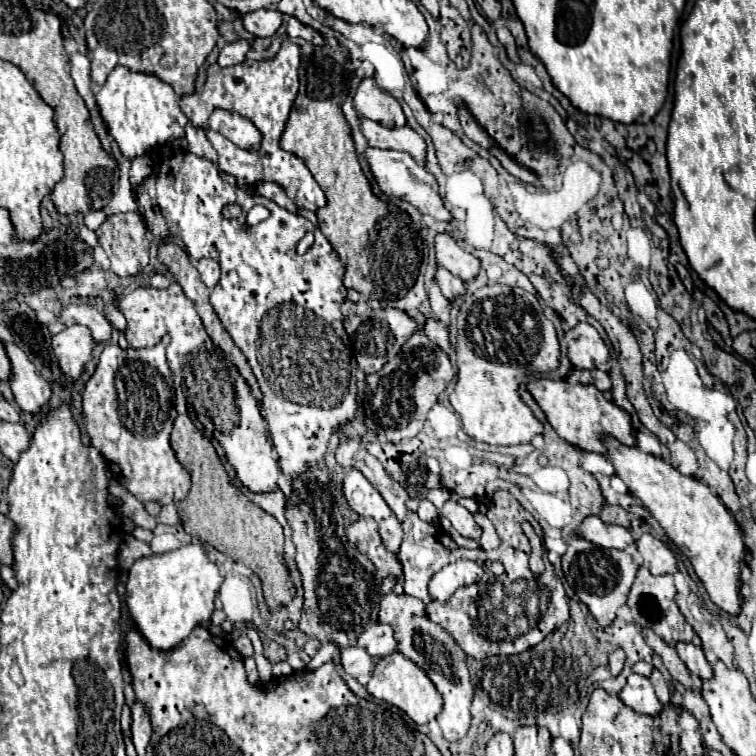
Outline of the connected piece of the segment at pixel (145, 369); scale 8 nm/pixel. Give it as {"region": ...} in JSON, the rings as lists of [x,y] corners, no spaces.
{"region":[[[106,344],[96,372],[86,382],[86,388],[82,392],[84,402],[84,420],[86,420],[86,432],[90,436],[90,442],[94,448],[98,448],[114,478],[140,502],[158,502],[158,504],[170,504],[180,502],[186,498],[190,490],[190,476],[180,466],[180,462],[174,456],[174,450],[170,446],[170,432],[174,418],[170,416],[170,410],[174,408],[174,388],[172,388],[172,376],[164,354],[164,344],[158,344],[154,348],[126,348],[122,350],[118,344]]]}

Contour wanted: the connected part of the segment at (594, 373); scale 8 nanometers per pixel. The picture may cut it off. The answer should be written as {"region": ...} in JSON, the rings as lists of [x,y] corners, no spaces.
{"region":[[[590,370],[590,372],[588,372],[588,378],[590,378],[590,382],[592,382],[600,392],[610,390],[610,376],[608,376],[606,372],[602,372],[602,370]]]}

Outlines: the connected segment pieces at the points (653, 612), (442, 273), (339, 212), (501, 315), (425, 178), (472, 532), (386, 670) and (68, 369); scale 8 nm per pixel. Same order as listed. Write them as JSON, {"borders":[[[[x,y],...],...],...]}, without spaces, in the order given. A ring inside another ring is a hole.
{"borders":[[[[644,566],[638,568],[636,580],[634,580],[632,590],[628,594],[628,606],[630,606],[630,612],[632,612],[634,624],[638,628],[640,626],[652,628],[670,646],[674,646],[678,642],[690,642],[692,636],[694,636],[692,626],[686,622],[686,618],[682,616],[682,612],[678,610],[678,606],[674,602],[674,594],[676,594],[676,588],[674,588],[672,576],[668,576],[668,574],[666,576],[652,576],[648,572],[648,568],[644,568]]],[[[438,266],[434,278],[436,278],[442,294],[444,294],[448,300],[452,300],[452,298],[456,298],[456,296],[460,296],[460,294],[466,292],[466,290],[464,290],[464,282],[462,282],[460,278],[452,276],[452,274],[450,274],[446,268],[442,268],[442,266]]],[[[328,44],[322,48],[310,46],[304,54],[308,54],[308,58],[302,58],[300,92],[280,136],[280,148],[300,156],[326,194],[326,206],[316,210],[318,228],[346,264],[344,286],[380,302],[404,298],[416,282],[424,244],[406,212],[392,210],[372,194],[356,160],[350,126],[340,106],[348,96],[344,82],[348,82],[350,76],[358,76],[358,68],[348,70],[336,64]]],[[[484,286],[466,296],[458,314],[456,336],[458,382],[450,394],[452,408],[460,414],[464,432],[490,446],[516,446],[542,434],[542,424],[520,400],[518,386],[532,372],[558,368],[560,344],[552,322],[542,314],[538,298],[522,288]]],[[[366,148],[366,160],[370,164],[370,170],[380,186],[380,190],[386,196],[396,196],[404,202],[410,202],[412,206],[416,206],[420,212],[434,216],[436,220],[444,220],[448,222],[452,216],[450,212],[444,208],[442,198],[438,194],[438,182],[436,178],[420,164],[416,164],[416,160],[412,160],[412,156],[408,156],[406,152],[396,152],[396,150],[382,150],[382,148]]],[[[448,500],[448,502],[442,506],[442,516],[448,518],[448,520],[452,522],[454,530],[456,530],[458,534],[462,534],[464,538],[472,538],[472,540],[478,540],[478,538],[480,538],[480,534],[482,534],[480,526],[476,524],[474,516],[472,516],[462,504]]],[[[392,652],[376,662],[372,678],[366,684],[366,690],[376,700],[388,702],[390,706],[396,706],[402,712],[406,712],[416,724],[428,724],[432,718],[436,718],[436,714],[442,708],[442,698],[436,692],[434,684],[428,680],[428,676],[412,660],[404,658],[400,652]]],[[[68,326],[56,336],[52,336],[52,348],[60,370],[66,378],[80,376],[84,364],[92,358],[94,340],[86,326]]]]}

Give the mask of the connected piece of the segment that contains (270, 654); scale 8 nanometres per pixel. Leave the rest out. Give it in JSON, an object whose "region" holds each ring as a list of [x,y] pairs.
{"region":[[[264,642],[264,656],[270,660],[270,664],[282,662],[286,658],[286,650],[282,646],[278,646],[276,642]]]}

